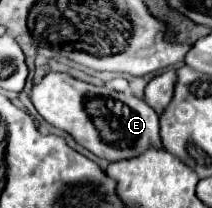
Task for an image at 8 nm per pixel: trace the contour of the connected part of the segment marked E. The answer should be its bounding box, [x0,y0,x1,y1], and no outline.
[31,73,161,161]

